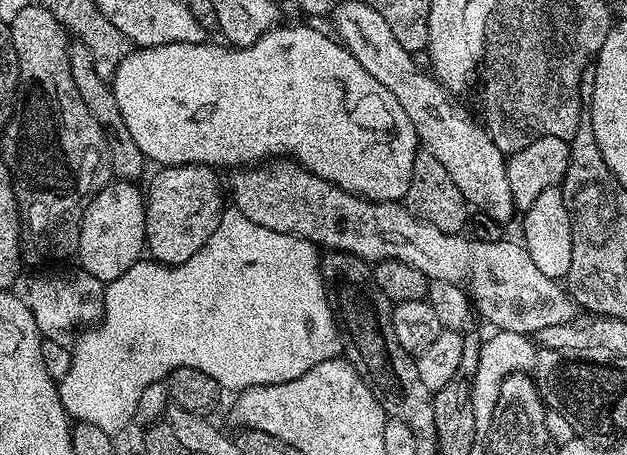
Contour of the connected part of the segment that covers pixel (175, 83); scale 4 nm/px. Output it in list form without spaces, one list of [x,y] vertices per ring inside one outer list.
[[[280,24],[268,34],[263,34],[259,42],[251,46],[240,46],[238,48],[230,44],[223,46],[210,46],[207,40],[194,42],[193,44],[161,44],[160,46],[145,46],[132,49],[130,54],[121,60],[115,77],[110,79],[109,85],[117,100],[117,108],[121,108],[121,117],[125,119],[125,128],[133,136],[133,144],[141,148],[144,159],[151,158],[160,167],[184,166],[185,164],[197,164],[198,166],[231,166],[230,168],[246,168],[260,160],[283,159],[294,160],[304,166],[309,172],[329,180],[334,186],[340,186],[348,190],[350,194],[357,194],[366,198],[368,202],[399,202],[406,199],[409,192],[409,180],[413,172],[413,160],[415,151],[419,146],[419,138],[415,134],[413,124],[409,124],[409,116],[405,116],[405,108],[397,104],[397,96],[389,92],[361,64],[357,64],[346,46],[336,40],[330,33],[322,34],[311,26],[286,26]]]

